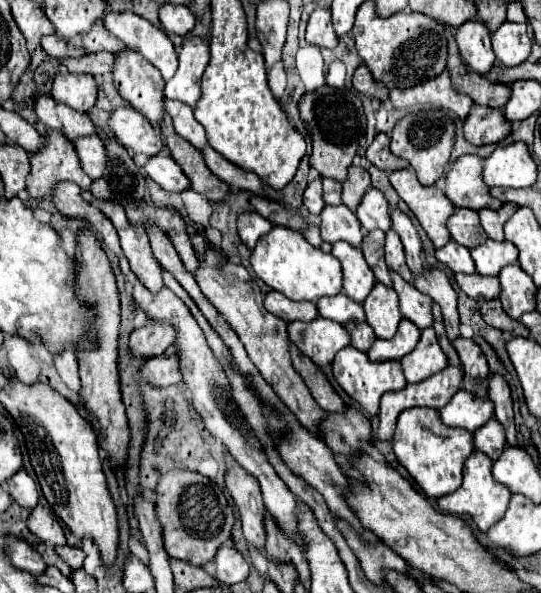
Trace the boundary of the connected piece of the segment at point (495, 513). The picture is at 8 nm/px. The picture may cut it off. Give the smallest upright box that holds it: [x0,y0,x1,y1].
[439,451,511,533]

